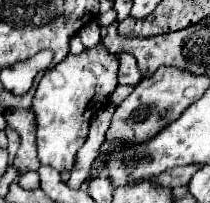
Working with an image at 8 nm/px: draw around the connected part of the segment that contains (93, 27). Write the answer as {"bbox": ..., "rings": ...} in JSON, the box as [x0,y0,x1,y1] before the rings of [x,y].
{"bbox":[82,20,100,48],"rings":[[[92,20],[90,24],[86,24],[84,28],[82,28],[82,44],[86,46],[86,48],[92,48],[92,46],[96,46],[100,42],[100,24],[96,22],[96,20]]]}

